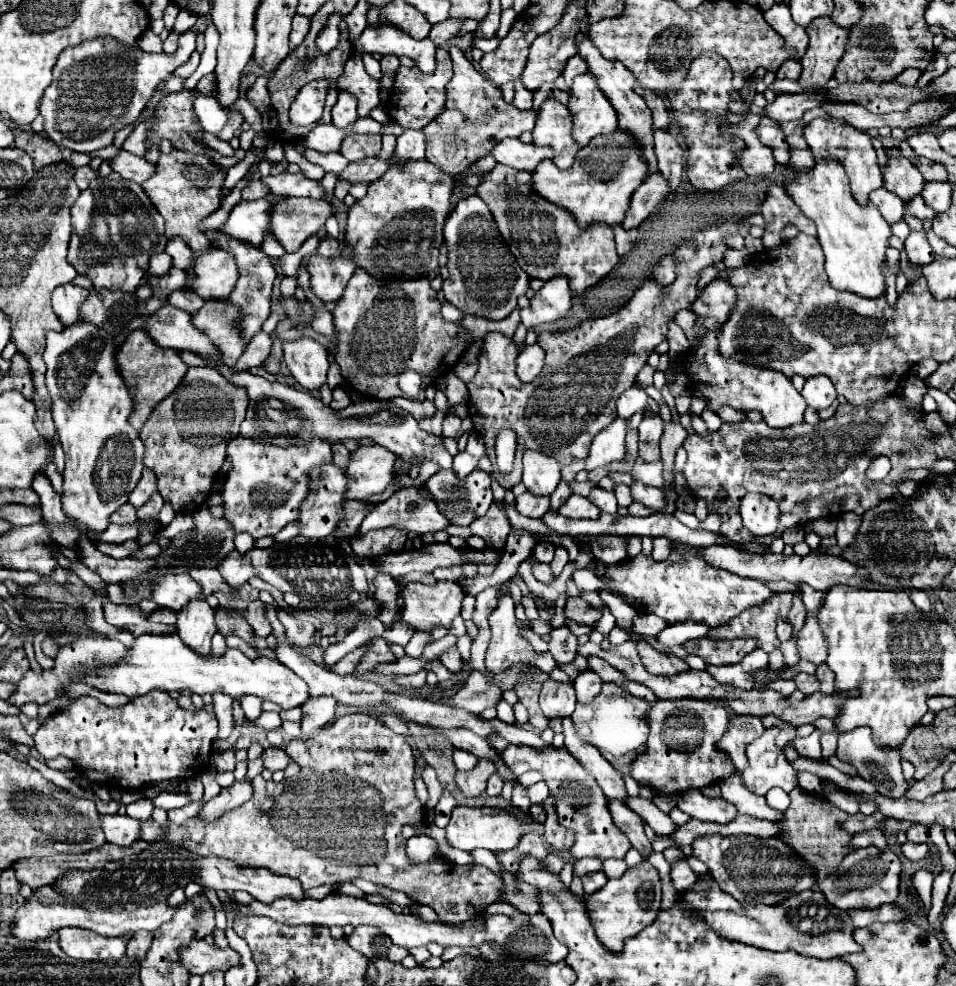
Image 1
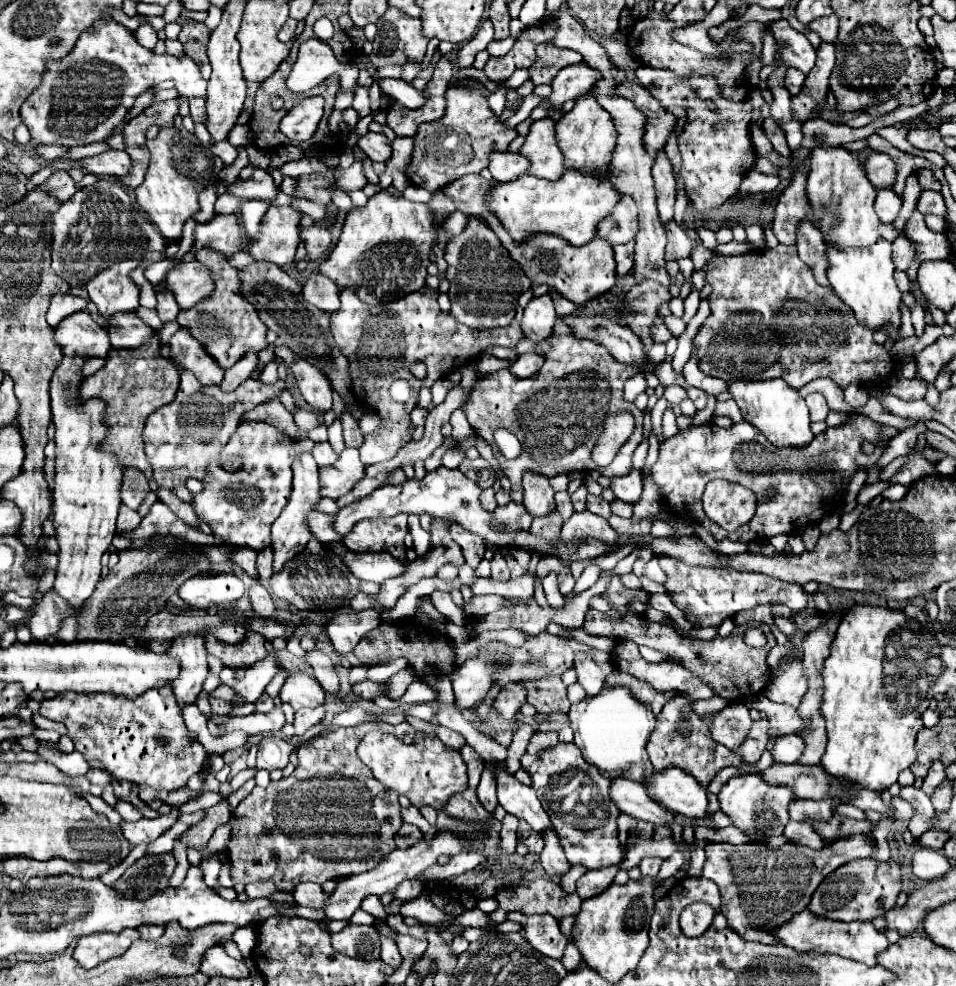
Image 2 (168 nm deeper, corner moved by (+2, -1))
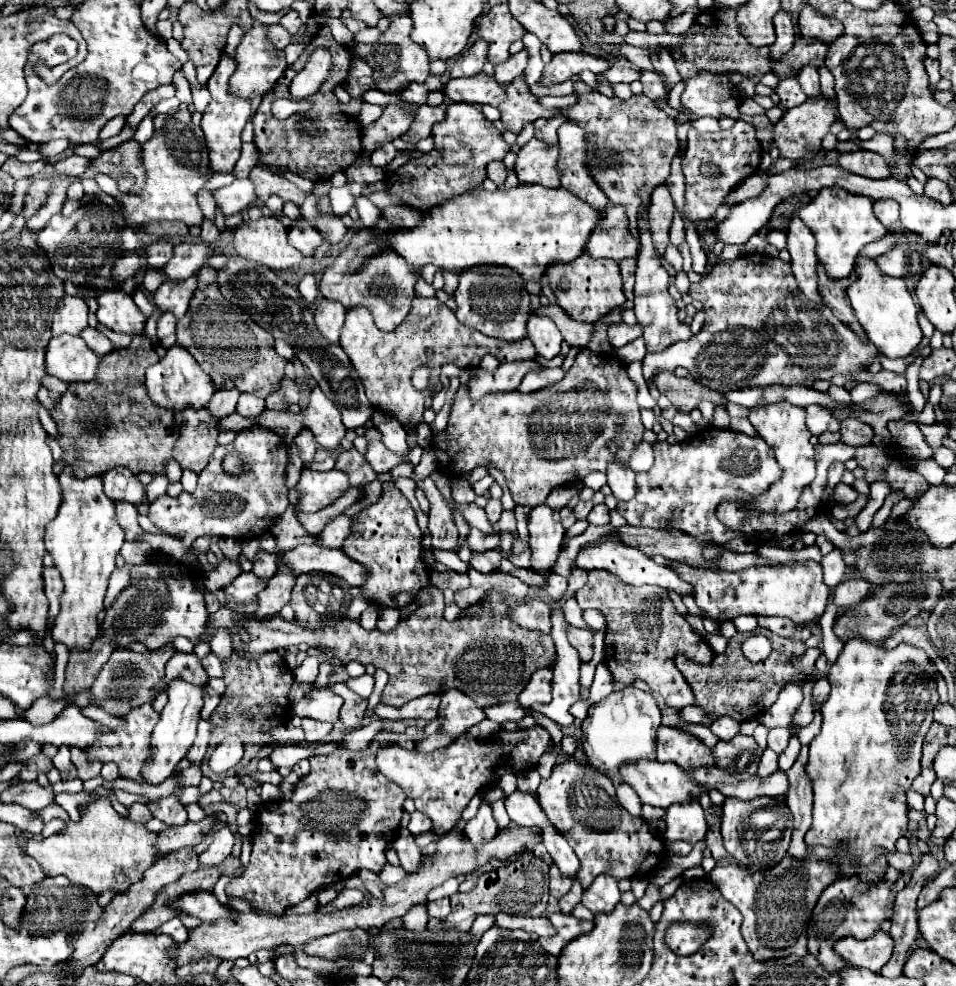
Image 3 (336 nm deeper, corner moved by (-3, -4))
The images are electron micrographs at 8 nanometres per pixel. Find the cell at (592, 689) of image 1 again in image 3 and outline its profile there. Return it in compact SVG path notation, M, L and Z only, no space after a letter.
M570 627L568 639L570 639L572 647L578 651L580 661L582 661L582 663L590 663L590 661L592 661L592 655L594 655L594 651L592 651L592 635L590 635L586 629Z

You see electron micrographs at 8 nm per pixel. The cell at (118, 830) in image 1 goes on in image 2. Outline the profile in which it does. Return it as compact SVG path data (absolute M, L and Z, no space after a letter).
M173 808L169 814L165 816L157 816L153 820L139 820L139 822L121 822L123 828L123 836L129 840L131 846L137 846L141 842L149 844L155 838L159 838L163 832L167 832L179 818L179 810Z

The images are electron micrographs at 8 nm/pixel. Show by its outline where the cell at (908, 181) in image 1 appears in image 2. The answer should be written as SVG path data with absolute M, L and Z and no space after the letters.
M881 152L869 154L863 168L867 172L867 180L871 180L875 188L893 188L897 172L895 172L895 162L891 160L889 154Z

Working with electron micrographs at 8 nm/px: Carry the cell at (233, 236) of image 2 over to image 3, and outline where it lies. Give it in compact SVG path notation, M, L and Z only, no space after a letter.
M178 243L174 247L174 257L162 267L162 271L168 275L168 279L188 279L212 253L214 249L206 243Z

